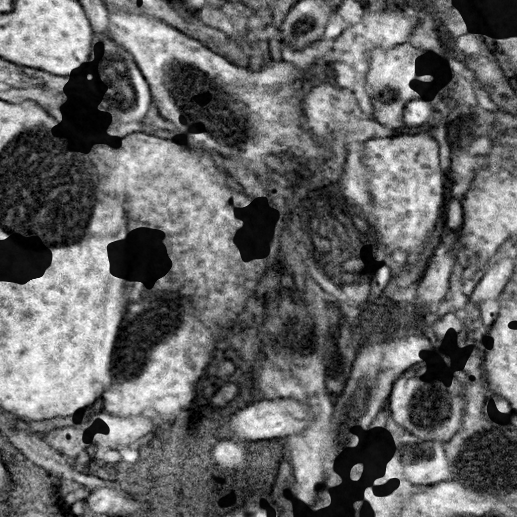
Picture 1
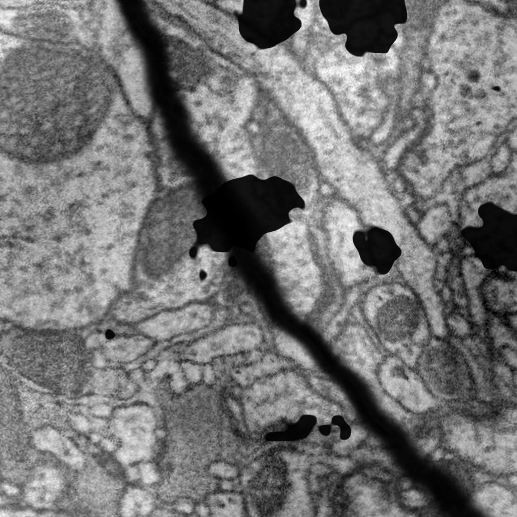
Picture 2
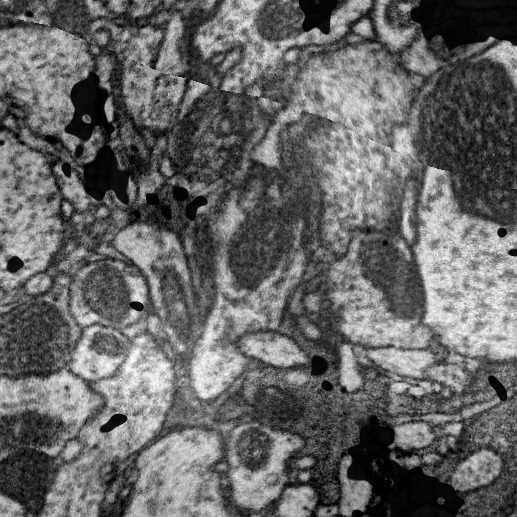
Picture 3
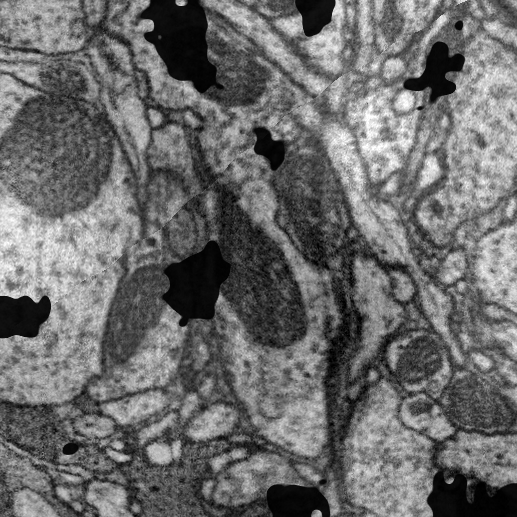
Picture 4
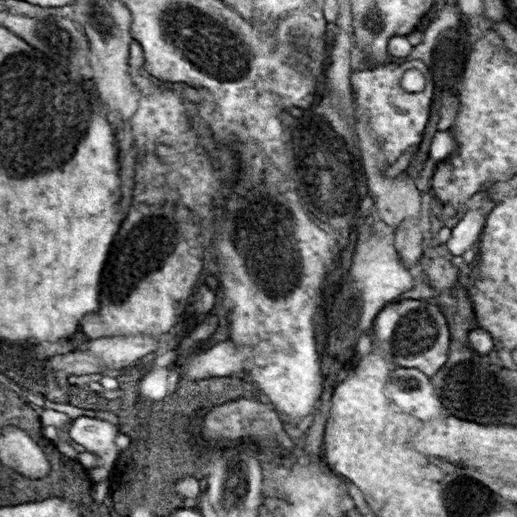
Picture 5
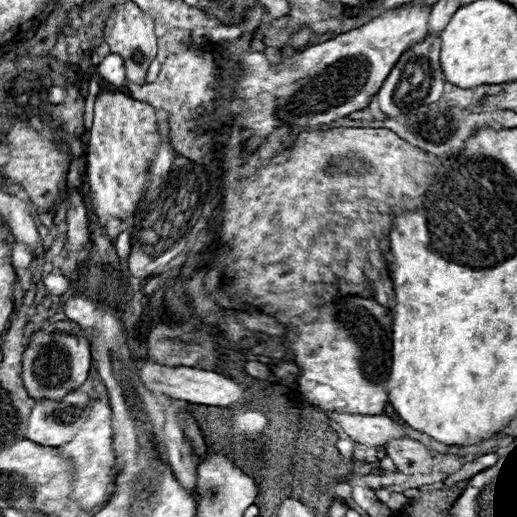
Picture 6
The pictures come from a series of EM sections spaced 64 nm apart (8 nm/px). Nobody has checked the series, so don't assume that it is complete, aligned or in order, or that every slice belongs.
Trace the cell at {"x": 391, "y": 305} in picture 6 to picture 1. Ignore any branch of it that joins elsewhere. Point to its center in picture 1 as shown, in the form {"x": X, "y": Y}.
{"x": 134, "y": 287}

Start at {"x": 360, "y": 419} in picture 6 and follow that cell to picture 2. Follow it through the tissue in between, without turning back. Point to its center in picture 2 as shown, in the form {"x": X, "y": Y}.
{"x": 166, "y": 325}

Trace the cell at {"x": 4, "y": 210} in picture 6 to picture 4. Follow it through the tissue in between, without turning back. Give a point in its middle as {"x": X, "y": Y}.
{"x": 453, "y": 268}

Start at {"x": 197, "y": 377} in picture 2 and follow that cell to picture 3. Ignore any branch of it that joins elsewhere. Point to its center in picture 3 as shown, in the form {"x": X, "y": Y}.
{"x": 349, "y": 373}

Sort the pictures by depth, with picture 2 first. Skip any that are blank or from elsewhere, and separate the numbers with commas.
2, 4, 5, 3, 1, 6

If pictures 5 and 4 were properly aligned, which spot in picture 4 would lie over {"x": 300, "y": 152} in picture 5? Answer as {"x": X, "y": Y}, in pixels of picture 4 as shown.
{"x": 282, "y": 187}

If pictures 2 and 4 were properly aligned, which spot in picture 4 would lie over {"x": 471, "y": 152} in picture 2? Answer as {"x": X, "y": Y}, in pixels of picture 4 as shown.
{"x": 480, "y": 208}

